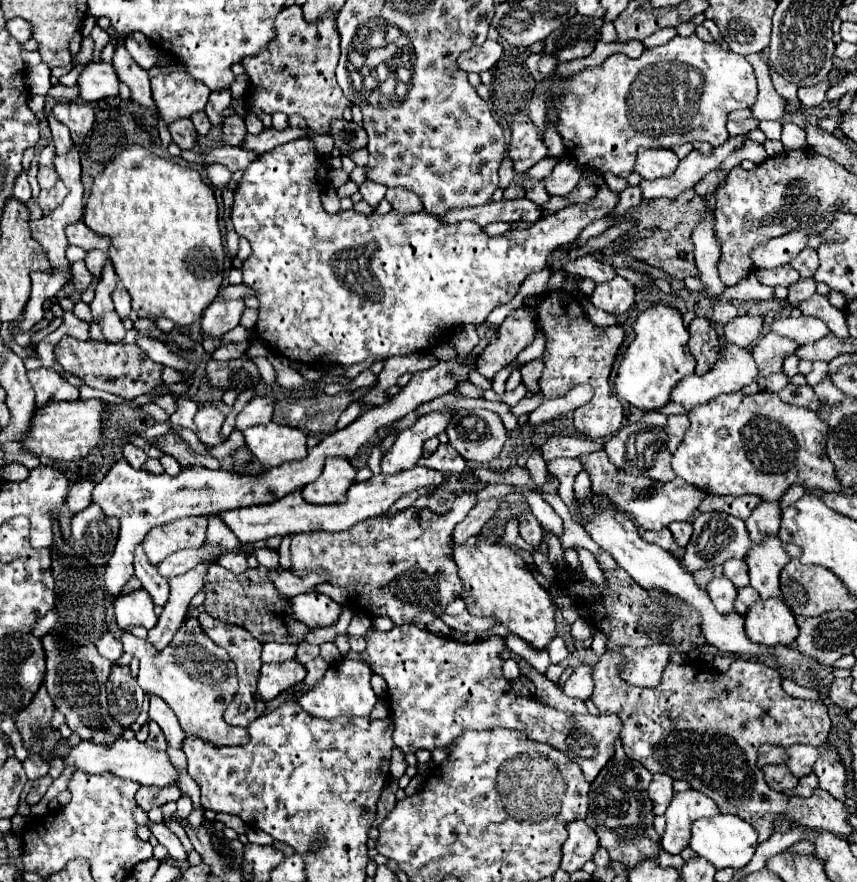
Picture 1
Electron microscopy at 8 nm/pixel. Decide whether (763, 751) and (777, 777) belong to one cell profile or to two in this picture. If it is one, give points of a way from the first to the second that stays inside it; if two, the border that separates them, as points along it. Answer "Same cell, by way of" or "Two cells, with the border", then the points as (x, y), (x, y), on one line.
Two cells, with the border (762, 769), (764, 766), (767, 766), (768, 764), (776, 765), (783, 763)

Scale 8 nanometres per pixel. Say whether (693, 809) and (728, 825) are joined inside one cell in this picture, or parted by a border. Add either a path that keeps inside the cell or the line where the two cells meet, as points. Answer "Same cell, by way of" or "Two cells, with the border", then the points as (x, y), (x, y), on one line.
Two cells, with the border (689, 847), (691, 829), (692, 826), (695, 825), (696, 820), (712, 819), (713, 817), (721, 815)

